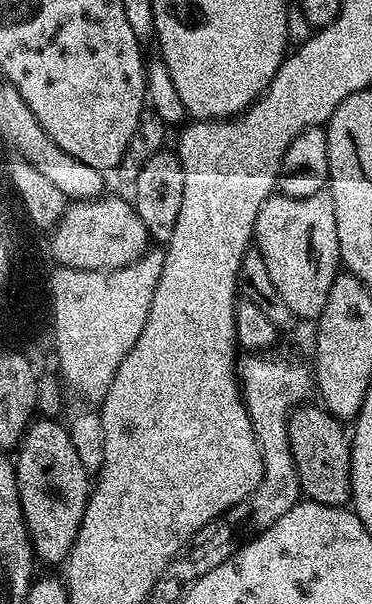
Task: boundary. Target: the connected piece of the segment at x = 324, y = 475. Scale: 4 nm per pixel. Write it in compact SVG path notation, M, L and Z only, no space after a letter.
M303 404L290 415L288 444L296 464L302 494L311 502L329 506L346 506L351 501L352 472L350 471L351 435L341 421L321 405Z

